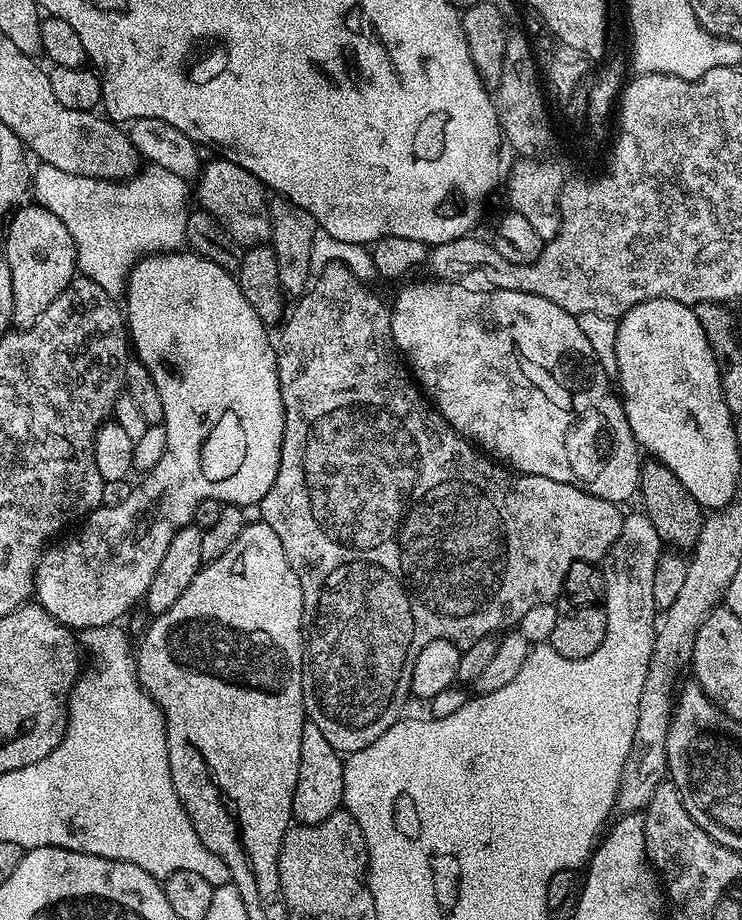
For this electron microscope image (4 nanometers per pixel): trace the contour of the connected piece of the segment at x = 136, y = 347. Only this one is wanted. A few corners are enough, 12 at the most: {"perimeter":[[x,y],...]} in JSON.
{"perimeter":[[144,256],[122,300],[165,453],[36,565],[73,630],[143,601],[200,504],[278,474],[274,340],[239,279]]}

